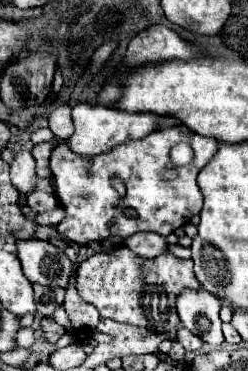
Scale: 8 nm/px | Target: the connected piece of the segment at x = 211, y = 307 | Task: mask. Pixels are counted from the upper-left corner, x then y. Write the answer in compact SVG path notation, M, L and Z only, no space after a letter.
M185 289L177 297L177 313L181 317L181 323L211 345L223 343L219 309L219 297L207 293L205 289Z

